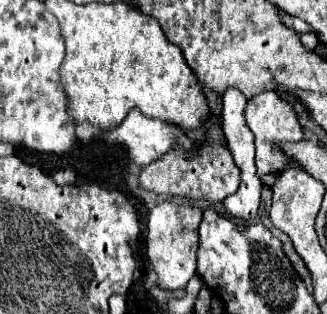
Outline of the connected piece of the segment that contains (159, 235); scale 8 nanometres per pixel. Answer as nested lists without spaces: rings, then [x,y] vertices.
[[[163,202],[157,204],[147,218],[147,230],[143,234],[145,248],[149,262],[157,274],[157,286],[161,290],[183,290],[189,282],[189,278],[197,272],[197,246],[199,246],[199,224],[203,218],[203,210],[193,204],[173,204]]]

